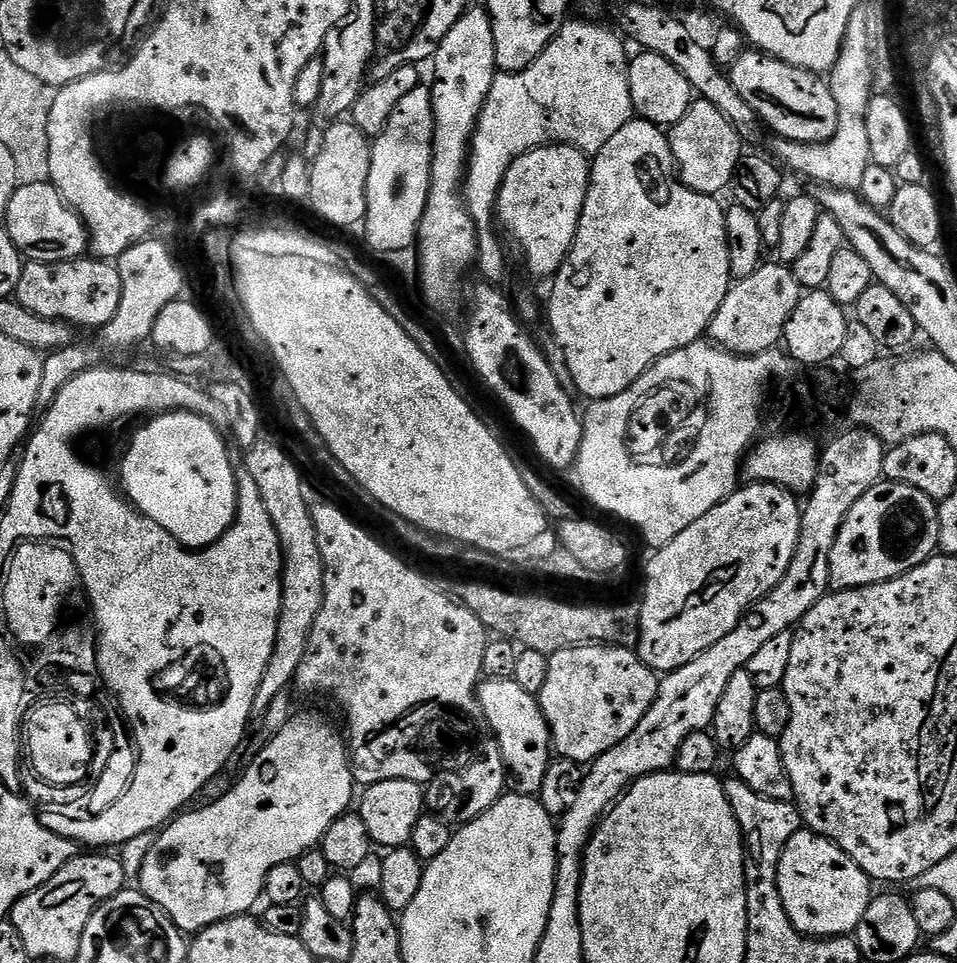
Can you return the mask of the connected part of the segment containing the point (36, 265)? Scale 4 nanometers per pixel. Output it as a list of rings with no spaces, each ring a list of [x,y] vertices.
[[[81,258],[43,264],[37,260],[25,263],[22,278],[18,278],[14,298],[30,314],[61,320],[77,329],[99,330],[114,318],[118,302],[122,302],[122,278],[115,263],[99,258]]]

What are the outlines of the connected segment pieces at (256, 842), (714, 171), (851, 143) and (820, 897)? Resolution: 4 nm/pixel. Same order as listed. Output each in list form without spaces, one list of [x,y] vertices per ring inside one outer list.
[[[297,711],[292,719],[286,722],[286,726],[282,726],[282,730],[271,733],[269,740],[272,741],[249,762],[248,769],[241,774],[240,781],[237,784],[233,783],[227,792],[220,793],[215,800],[207,801],[203,805],[205,808],[200,808],[197,812],[192,812],[193,810],[181,811],[155,837],[157,840],[149,846],[148,853],[145,854],[144,861],[140,864],[139,891],[143,892],[145,896],[149,896],[176,923],[176,927],[185,934],[195,934],[223,920],[251,913],[253,911],[252,907],[258,902],[261,903],[266,874],[270,874],[270,870],[274,870],[274,866],[293,863],[300,859],[302,853],[317,847],[320,839],[326,834],[326,830],[330,830],[330,826],[334,826],[337,818],[344,815],[345,812],[353,807],[354,792],[352,796],[352,788],[354,789],[354,769],[350,759],[350,748],[346,743],[345,737],[342,735],[341,729],[339,732],[326,717],[319,716],[316,712]]]
[[[699,98],[693,99],[686,114],[667,129],[666,135],[680,181],[687,188],[716,196],[731,185],[736,177],[736,167],[740,164],[742,141],[718,106],[710,106],[710,102]]]
[[[857,10],[850,18],[844,41],[840,44],[840,56],[830,73],[834,102],[838,102],[838,130],[824,144],[799,144],[793,140],[777,139],[775,159],[785,169],[788,167],[808,180],[817,180],[817,185],[860,190],[872,164],[870,137],[866,135],[866,106],[874,95],[872,79],[866,16]]]
[[[801,830],[786,842],[778,862],[778,894],[790,922],[805,936],[846,936],[855,933],[874,895],[873,881],[832,840]]]

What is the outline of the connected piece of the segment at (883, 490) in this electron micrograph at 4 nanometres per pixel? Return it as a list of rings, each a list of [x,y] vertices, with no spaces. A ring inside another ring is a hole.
[[[875,484],[848,512],[830,550],[829,585],[837,592],[865,588],[898,578],[926,562],[938,548],[937,501],[914,486]]]

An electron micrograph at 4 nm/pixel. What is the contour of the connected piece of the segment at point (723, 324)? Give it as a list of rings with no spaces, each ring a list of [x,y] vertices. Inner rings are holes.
[[[779,262],[761,263],[750,278],[735,281],[729,287],[718,314],[710,322],[707,335],[718,348],[733,352],[735,356],[757,356],[771,352],[784,339],[784,327],[798,306],[802,289],[798,278],[794,278],[791,267]]]

